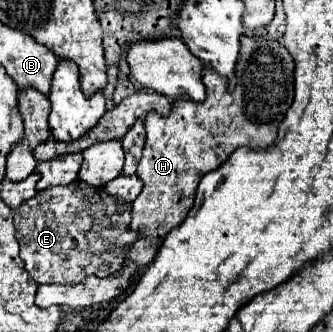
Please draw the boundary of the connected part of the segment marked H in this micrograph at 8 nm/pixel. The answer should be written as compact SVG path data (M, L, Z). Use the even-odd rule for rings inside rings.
M244 34L240 44L242 48L236 64L234 92L226 88L226 78L222 78L216 70L204 66L204 102L176 98L168 116L160 116L156 112L146 114L146 146L136 170L136 176L144 182L144 188L132 202L130 224L130 228L138 232L138 240L134 242L134 246L130 246L122 270L110 278L88 276L84 282L72 286L38 286L34 300L36 306L88 308L106 300L114 300L130 286L132 278L154 260L168 230L182 224L194 204L196 188L204 174L216 170L240 146L268 148L274 142L284 112L292 104L290 94L294 98L294 60L278 40L268 40L260 34Z

